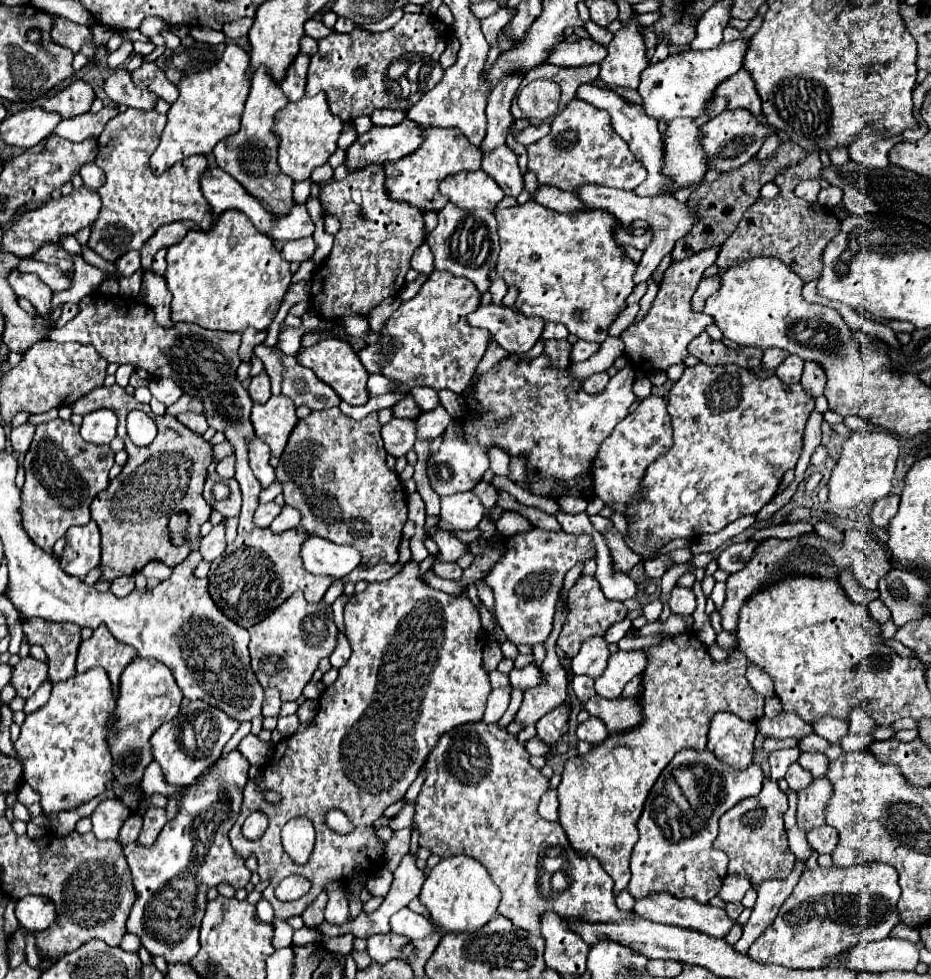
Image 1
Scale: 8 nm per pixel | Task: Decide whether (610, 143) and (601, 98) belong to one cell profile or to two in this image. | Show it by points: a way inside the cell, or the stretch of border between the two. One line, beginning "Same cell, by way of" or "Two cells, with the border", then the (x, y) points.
Two cells, with the border (582, 99), (591, 105), (595, 105), (597, 109), (602, 109), (609, 113), (614, 132), (617, 132), (617, 135), (627, 142), (629, 149)

